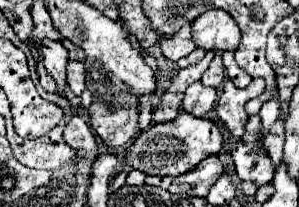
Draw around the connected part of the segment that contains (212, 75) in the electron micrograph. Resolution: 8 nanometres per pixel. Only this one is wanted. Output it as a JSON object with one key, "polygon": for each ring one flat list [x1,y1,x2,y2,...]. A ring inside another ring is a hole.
{"polygon":[[217,54,217,56,211,60,209,68,203,72,201,82,203,82,205,86,219,86,219,84,223,82,223,78,225,78,225,68,223,68,221,54]]}

